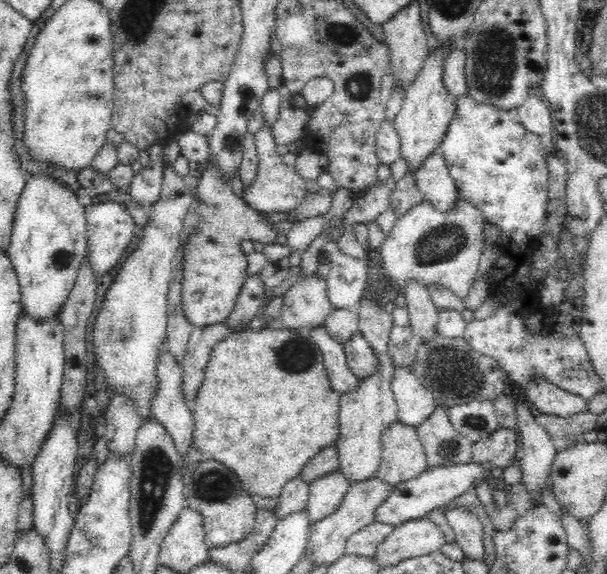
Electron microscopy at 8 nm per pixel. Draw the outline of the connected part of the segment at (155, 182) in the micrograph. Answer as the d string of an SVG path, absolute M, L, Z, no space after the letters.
M162 146L149 147L151 163L134 173L128 191L140 205L152 204L158 200L162 188L162 174L166 163L163 162Z

